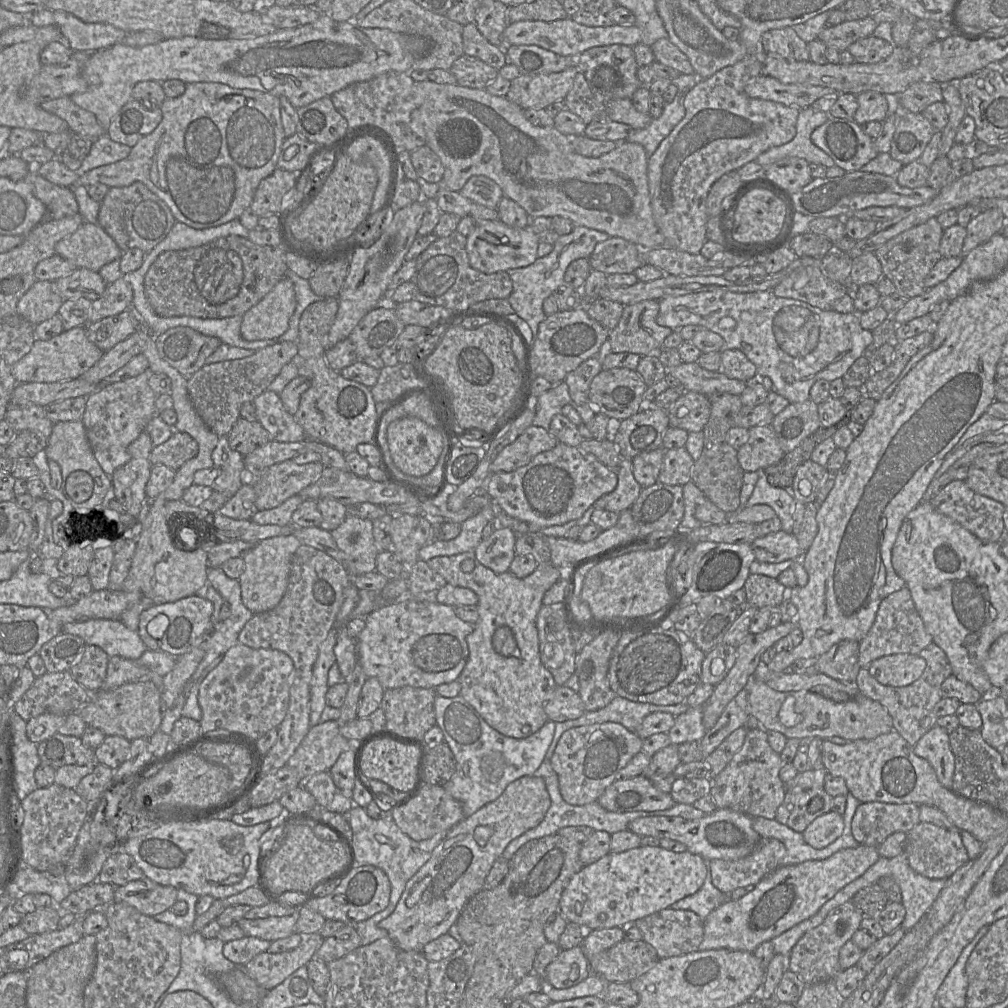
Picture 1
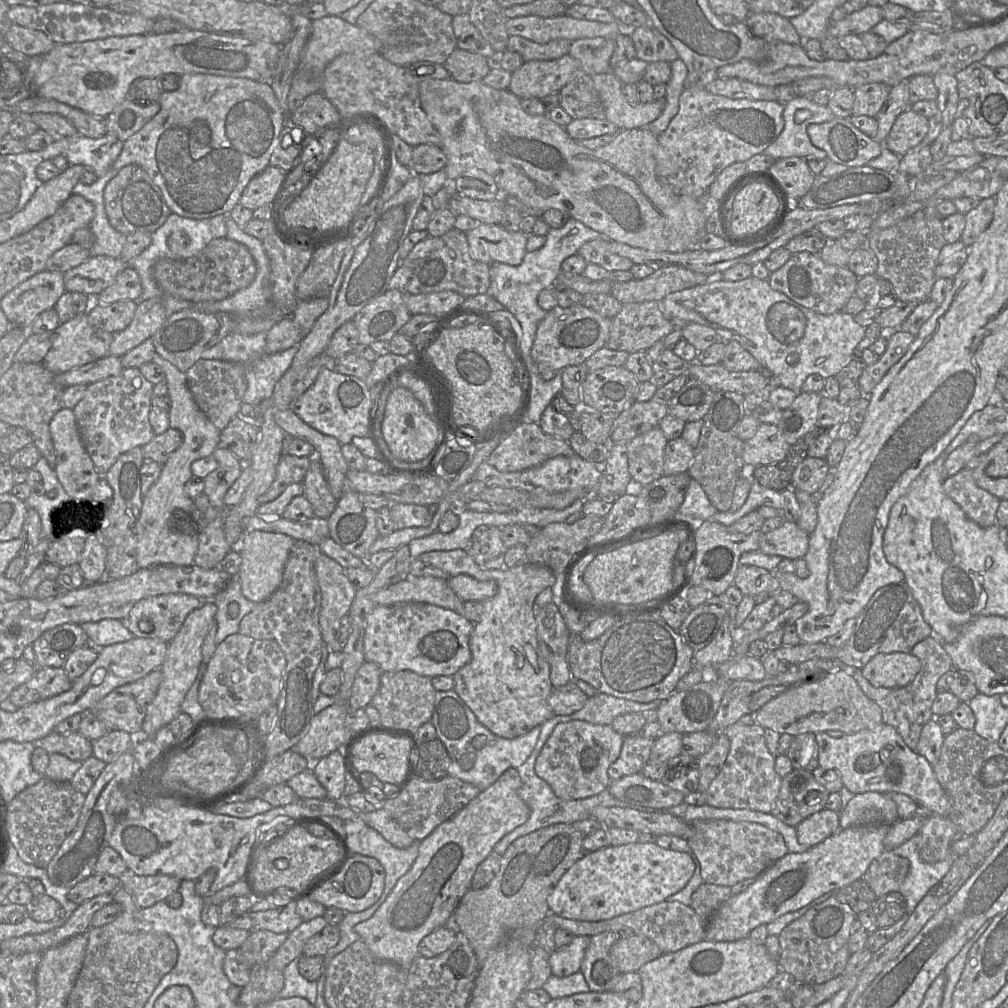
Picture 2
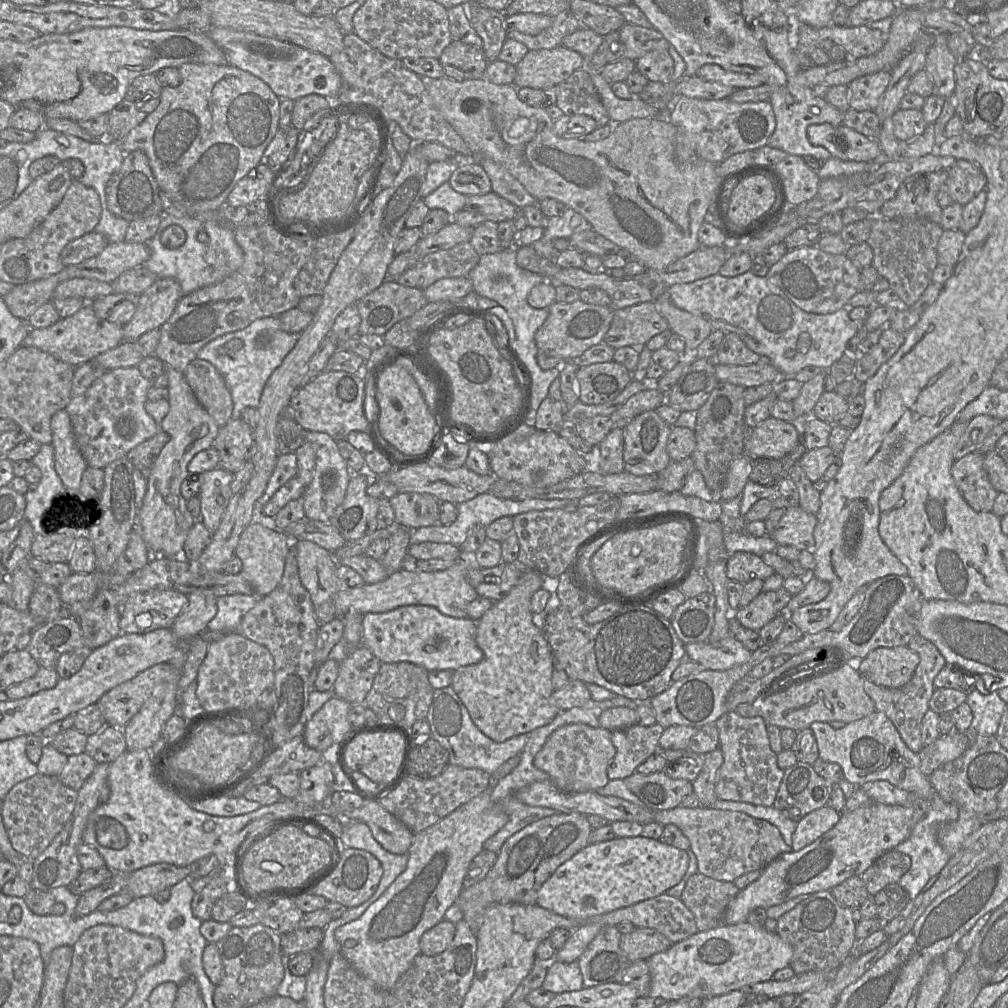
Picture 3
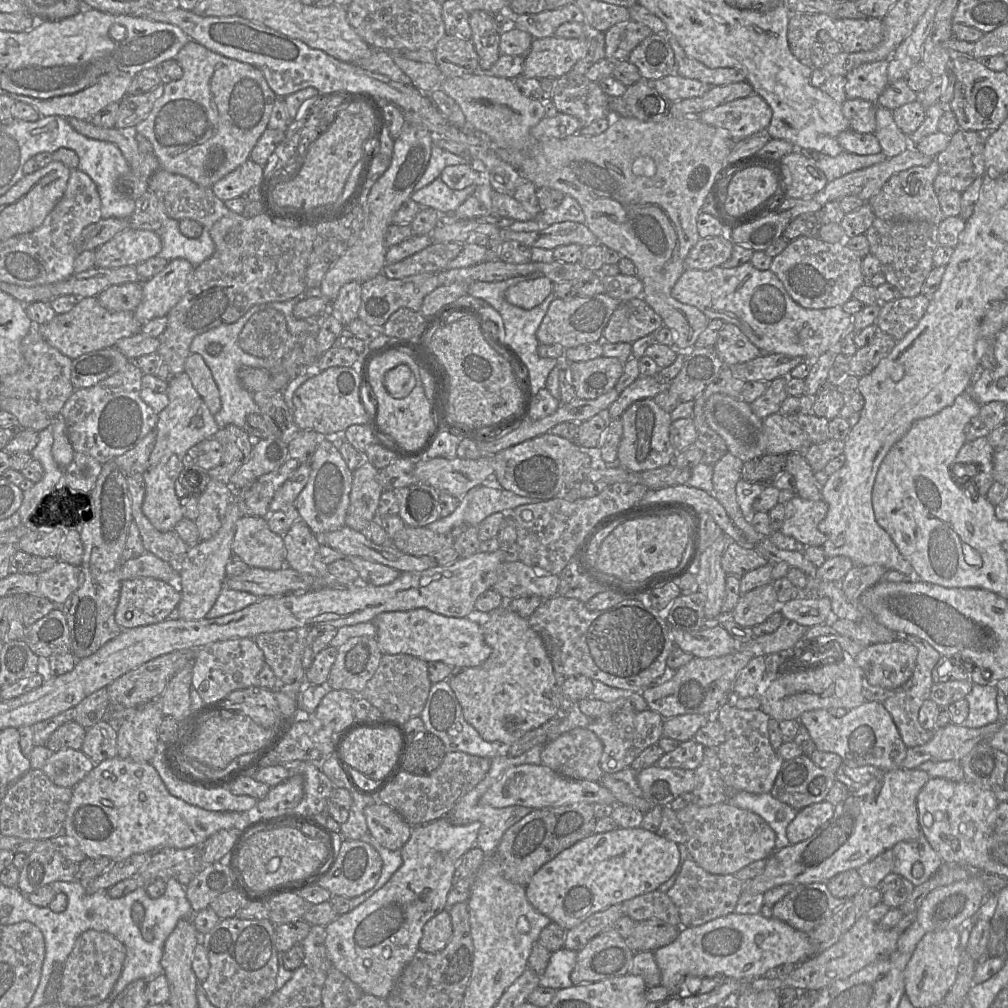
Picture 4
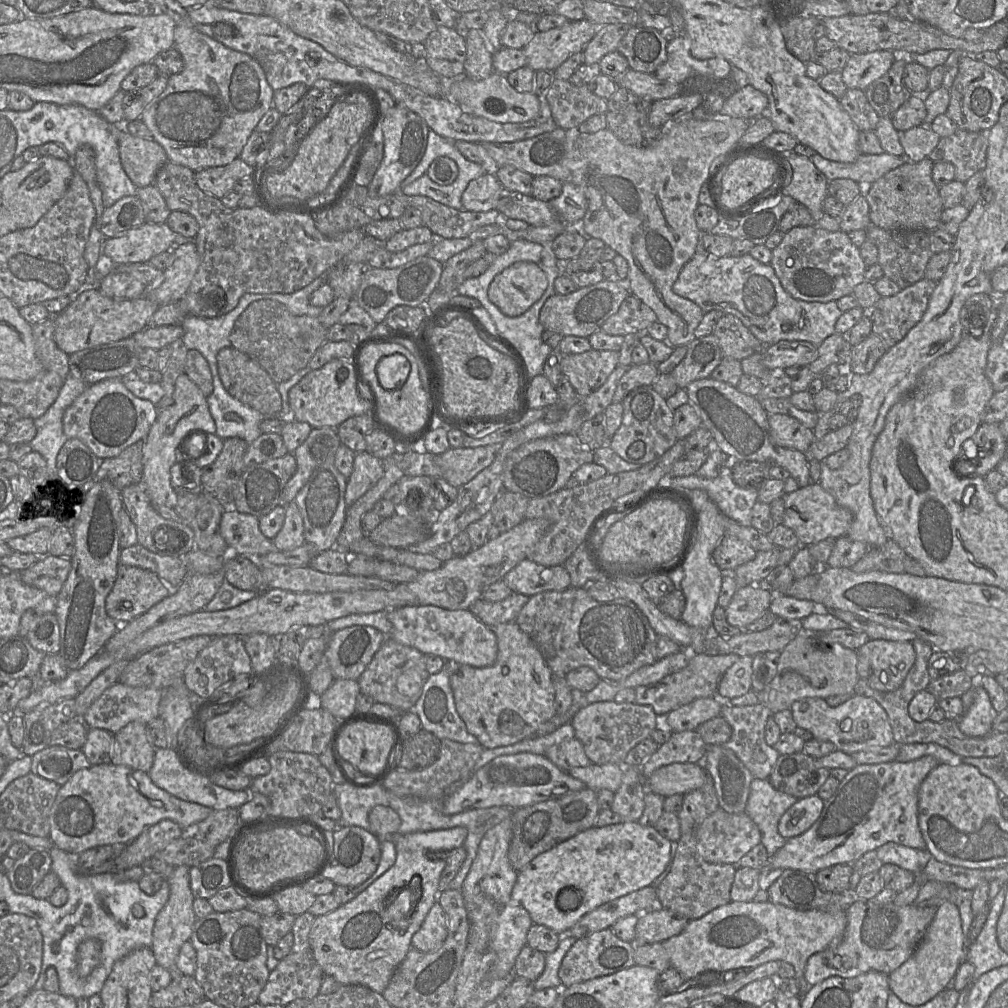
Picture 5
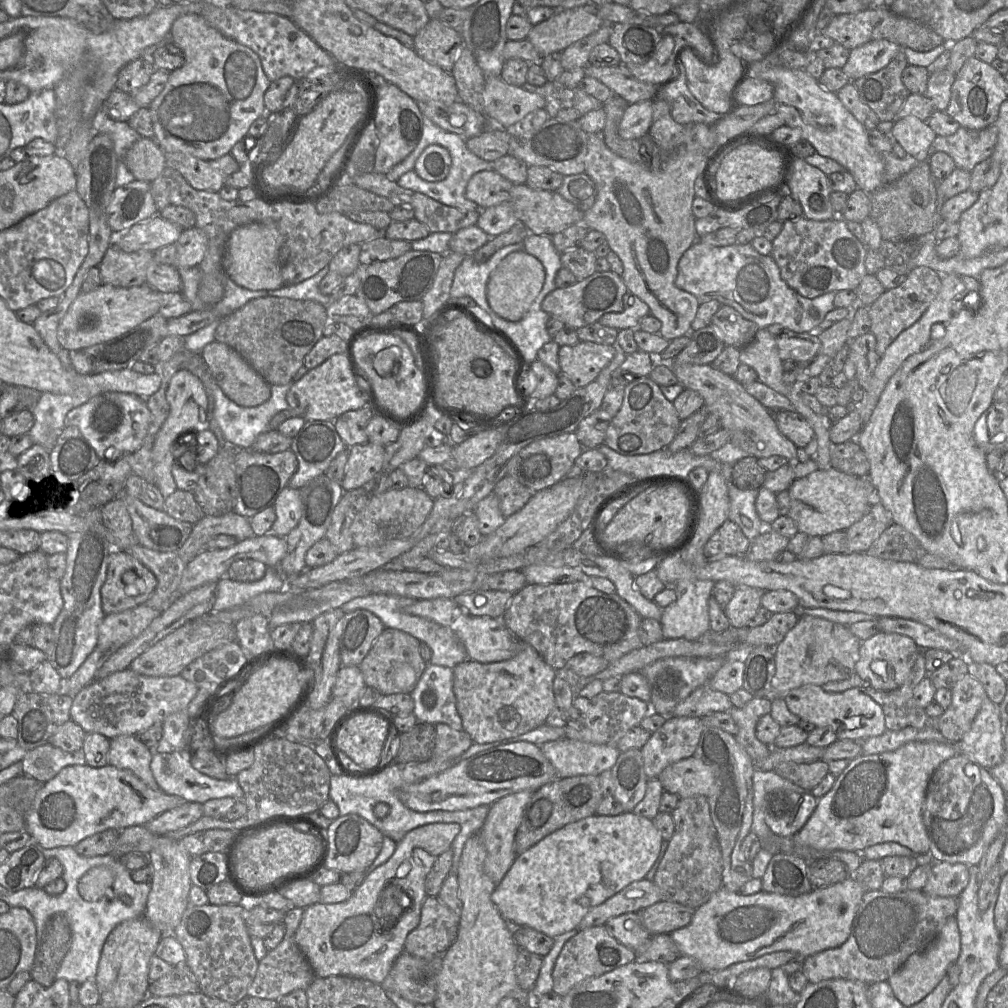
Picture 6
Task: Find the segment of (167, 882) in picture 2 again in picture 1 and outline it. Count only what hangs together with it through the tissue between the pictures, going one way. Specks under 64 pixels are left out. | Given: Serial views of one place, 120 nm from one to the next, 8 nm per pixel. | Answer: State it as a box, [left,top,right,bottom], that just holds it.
[114,877,177,917]

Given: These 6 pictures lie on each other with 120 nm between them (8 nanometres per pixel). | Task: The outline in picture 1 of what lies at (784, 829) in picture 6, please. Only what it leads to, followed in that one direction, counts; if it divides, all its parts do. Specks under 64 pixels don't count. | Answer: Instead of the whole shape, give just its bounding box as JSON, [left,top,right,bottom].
[802,811,844,849]

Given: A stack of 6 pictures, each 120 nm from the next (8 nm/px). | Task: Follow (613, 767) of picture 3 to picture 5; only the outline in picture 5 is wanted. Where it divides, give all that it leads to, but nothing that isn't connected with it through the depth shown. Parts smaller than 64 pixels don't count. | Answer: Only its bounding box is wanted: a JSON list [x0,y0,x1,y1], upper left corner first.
[571,701,661,765]

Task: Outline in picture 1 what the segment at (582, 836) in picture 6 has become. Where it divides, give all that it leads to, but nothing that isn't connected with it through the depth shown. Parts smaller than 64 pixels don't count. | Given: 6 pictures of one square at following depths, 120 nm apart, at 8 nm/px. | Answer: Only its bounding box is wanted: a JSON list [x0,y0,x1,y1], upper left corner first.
[559,846,710,930]

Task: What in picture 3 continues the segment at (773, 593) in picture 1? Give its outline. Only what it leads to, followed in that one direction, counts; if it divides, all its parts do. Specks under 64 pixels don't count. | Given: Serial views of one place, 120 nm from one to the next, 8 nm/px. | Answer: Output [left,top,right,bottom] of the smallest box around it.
[726,552,775,584]

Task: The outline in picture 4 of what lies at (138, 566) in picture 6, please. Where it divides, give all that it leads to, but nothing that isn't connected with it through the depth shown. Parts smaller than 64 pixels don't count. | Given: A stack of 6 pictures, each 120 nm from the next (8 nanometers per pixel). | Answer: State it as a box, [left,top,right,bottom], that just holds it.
[115,577,181,629]

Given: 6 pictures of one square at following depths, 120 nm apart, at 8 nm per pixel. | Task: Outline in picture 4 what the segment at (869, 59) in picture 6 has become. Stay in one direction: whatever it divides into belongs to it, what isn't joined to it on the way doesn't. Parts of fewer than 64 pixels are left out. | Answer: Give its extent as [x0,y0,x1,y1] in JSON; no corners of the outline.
[846,60,888,104]

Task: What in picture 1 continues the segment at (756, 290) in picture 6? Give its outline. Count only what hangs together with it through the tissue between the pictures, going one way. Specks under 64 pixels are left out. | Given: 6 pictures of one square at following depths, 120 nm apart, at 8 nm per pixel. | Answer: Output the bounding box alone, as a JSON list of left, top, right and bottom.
[656,290,873,403]

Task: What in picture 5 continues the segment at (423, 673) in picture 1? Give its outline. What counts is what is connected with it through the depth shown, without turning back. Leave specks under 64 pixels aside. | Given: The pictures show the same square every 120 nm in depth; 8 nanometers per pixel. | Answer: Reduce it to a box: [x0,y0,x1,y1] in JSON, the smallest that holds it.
[387,605,498,668]

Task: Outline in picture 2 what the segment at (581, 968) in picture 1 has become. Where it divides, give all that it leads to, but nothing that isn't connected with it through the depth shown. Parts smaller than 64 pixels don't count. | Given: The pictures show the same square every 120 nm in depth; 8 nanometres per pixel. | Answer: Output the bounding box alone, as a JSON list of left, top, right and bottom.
[550,936,591,977]

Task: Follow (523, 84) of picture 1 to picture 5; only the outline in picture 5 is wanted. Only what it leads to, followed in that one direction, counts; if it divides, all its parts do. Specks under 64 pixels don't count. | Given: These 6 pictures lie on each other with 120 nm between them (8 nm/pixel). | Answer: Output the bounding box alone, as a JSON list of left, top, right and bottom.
[523,18,597,72]

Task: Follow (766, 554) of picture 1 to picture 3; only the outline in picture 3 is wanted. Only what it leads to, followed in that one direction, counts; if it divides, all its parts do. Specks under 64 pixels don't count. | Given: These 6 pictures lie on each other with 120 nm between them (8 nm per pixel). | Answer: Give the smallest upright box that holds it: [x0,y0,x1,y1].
[770,506,816,551]

